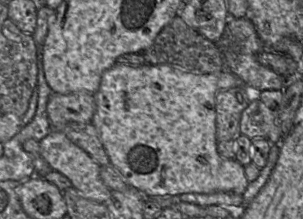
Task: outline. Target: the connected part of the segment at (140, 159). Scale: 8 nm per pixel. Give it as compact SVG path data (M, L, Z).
M115 63L102 74L98 90L93 94L96 111L92 124L113 165L130 187L145 197L234 192L244 194L250 183L245 166L236 159L224 159L217 150L216 94L219 90L244 87L241 78L224 70L220 74L197 74L170 65L139 67Z

